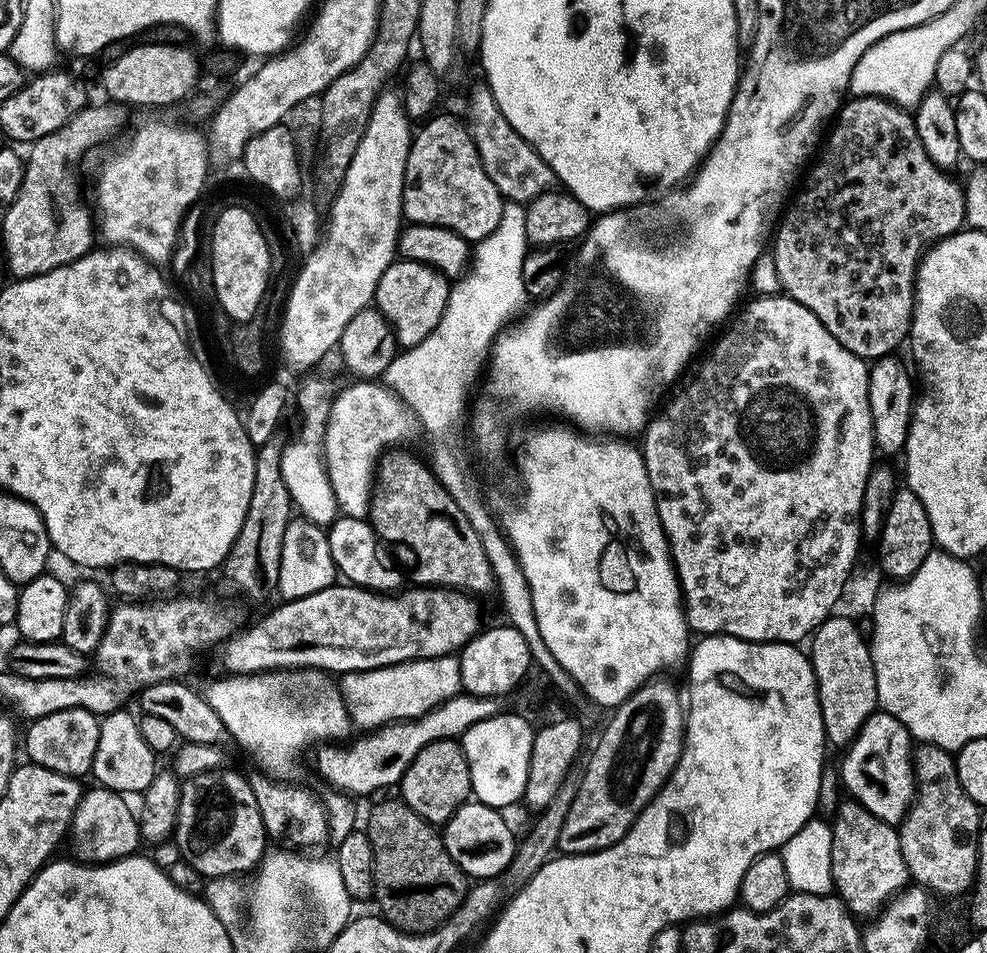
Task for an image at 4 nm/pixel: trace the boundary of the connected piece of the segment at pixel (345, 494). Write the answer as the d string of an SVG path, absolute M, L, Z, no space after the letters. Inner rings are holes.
M357 379L354 383L349 386L349 388L344 388L335 393L333 402L332 402L332 413L330 414L330 418L328 419L328 429L326 430L326 434L324 435L324 458L328 461L328 473L330 474L330 478L332 479L332 485L334 486L335 494L336 494L336 503L339 505L341 509L344 508L349 512L347 515L349 517L352 516L364 516L367 517L370 512L370 497L374 492L374 477L378 472L378 461L381 455L393 446L404 446L408 439L411 438L412 435L415 434L416 430L418 432L418 421L416 419L416 413L412 411L412 409L408 406L407 402L404 401L399 394L393 392L391 388L389 388L384 382L377 382L375 379Z

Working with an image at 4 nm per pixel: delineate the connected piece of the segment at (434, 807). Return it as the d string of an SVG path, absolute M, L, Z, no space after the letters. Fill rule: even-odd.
M455 739L435 740L413 758L398 783L399 795L423 820L433 826L448 823L452 813L469 799L472 779L463 747ZM456 743L456 744L455 744Z

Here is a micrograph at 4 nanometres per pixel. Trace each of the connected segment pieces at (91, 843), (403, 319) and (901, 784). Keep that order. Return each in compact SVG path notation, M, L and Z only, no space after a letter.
M92 786L92 789L85 791L83 795L80 797L80 805L76 807L76 813L74 814L74 818L72 819L72 826L70 829L70 844L72 840L72 848L76 853L74 853L75 859L77 861L86 863L86 864L106 864L113 860L120 860L123 856L129 856L132 853L135 853L137 851L136 848L139 846L139 844L142 844L142 837L141 837L141 828L140 828L140 822L137 816L137 813L132 813L132 808L130 805L127 804L125 797L121 795L121 793L118 792L112 792L109 788L101 788L99 786Z
M397 259L380 275L374 304L389 321L401 349L418 346L435 327L447 308L449 277L443 272L417 260Z
M877 710L866 718L860 733L847 745L848 753L838 764L839 783L867 812L888 824L899 825L907 817L914 799L913 751L914 741L906 726L888 712Z

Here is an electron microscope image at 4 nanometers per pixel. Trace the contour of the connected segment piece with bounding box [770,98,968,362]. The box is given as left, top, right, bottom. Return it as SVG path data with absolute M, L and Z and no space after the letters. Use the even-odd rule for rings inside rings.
M860 98L855 101L856 109L849 116L839 117L840 125L827 133L794 203L783 213L778 227L774 232L774 239L770 244L770 260L774 265L775 279L780 279L780 284L785 293L792 299L806 306L813 314L820 319L822 326L846 346L855 356L871 362L879 360L882 356L891 356L897 351L900 343L909 339L912 330L912 309L916 306L916 270L920 266L921 259L926 249L935 244L937 240L943 240L945 236L953 236L956 232L965 227L968 211L966 210L966 198L964 188L945 169L938 167L926 154L922 142L918 138L918 130L913 117L907 111L895 106L890 106L887 100L875 98Z

